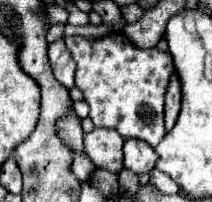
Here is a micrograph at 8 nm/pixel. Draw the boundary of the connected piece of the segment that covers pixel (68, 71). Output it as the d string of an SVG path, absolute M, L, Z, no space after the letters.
M58 38L56 42L52 42L48 46L48 56L50 56L50 64L52 64L56 80L60 80L66 88L72 88L74 86L76 64L74 64L74 60L72 60L72 56L70 56L62 38Z

